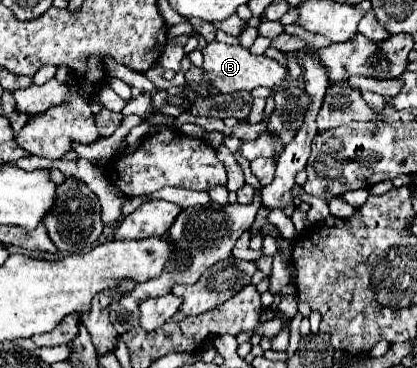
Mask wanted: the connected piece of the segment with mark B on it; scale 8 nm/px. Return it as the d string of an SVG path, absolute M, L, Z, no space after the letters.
M209 42L203 48L203 70L207 72L211 84L219 90L219 92L235 92L235 90L253 90L257 86L265 86L265 88L275 88L285 80L287 70L273 58L267 58L265 54L255 56L251 54L247 48L243 46L229 46L229 44L221 44L221 42Z

